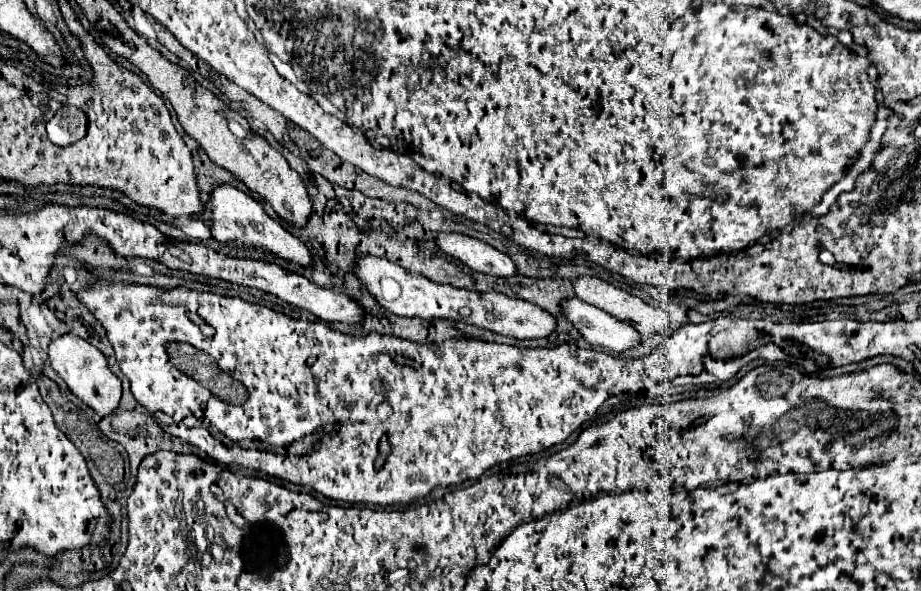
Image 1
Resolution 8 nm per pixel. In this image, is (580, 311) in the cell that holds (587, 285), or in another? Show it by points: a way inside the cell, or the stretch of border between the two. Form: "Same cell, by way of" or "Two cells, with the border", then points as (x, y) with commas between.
Two cells, with the border (576, 297), (588, 304), (592, 304), (592, 306), (596, 306), (596, 308), (601, 308), (612, 316), (617, 316), (618, 320), (629, 322), (633, 326)

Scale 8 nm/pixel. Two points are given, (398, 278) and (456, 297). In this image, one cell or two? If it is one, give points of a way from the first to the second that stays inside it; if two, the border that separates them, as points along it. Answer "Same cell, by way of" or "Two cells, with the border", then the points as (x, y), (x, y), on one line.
Same cell, by way of (426, 287)

